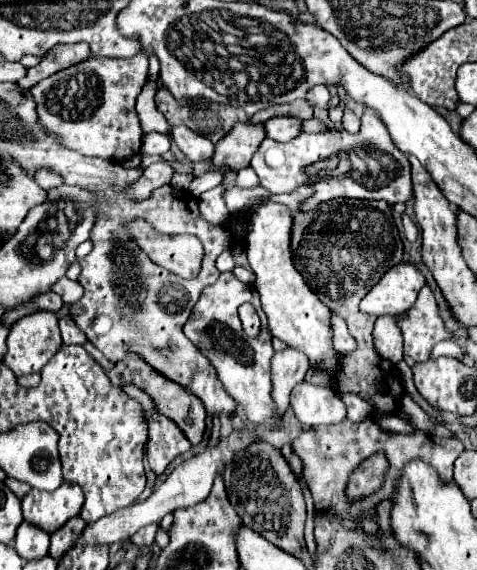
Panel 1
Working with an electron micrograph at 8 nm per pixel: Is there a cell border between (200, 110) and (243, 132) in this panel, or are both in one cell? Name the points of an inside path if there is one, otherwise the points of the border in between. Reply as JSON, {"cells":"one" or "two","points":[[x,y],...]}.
{"cells":"two","points":[[216,144],[221,139],[223,139],[223,137],[226,137],[227,133],[231,132],[231,129],[233,128],[233,125],[236,122],[249,121]]}

